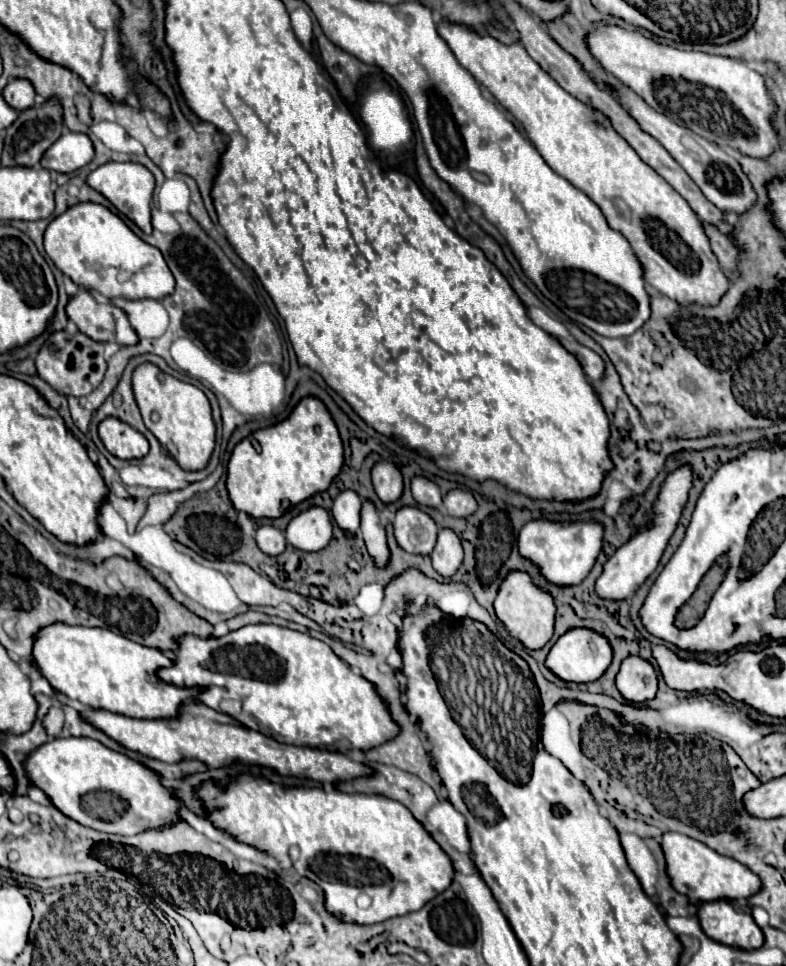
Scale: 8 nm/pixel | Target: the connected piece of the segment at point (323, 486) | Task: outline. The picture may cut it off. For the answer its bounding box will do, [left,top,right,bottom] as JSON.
[226,398,344,518]

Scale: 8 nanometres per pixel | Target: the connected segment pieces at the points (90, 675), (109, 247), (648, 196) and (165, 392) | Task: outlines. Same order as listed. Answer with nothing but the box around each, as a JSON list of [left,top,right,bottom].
[[34,624,202,718],[44,202,174,300],[438,22,730,306],[132,364,216,472]]

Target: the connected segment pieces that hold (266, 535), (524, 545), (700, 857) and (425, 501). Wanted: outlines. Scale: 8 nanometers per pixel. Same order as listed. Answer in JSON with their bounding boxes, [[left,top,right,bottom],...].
[[256,526,286,556],[518,520,602,586],[662,832,760,902],[412,476,442,510]]

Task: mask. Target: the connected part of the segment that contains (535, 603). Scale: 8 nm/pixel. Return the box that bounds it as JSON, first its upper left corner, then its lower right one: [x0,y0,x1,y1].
[494,570,556,650]

